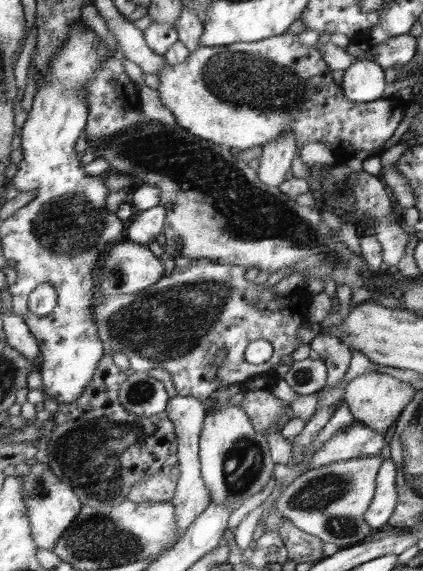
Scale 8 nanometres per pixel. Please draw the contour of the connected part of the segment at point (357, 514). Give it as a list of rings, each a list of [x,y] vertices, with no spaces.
[[[374,456],[309,468],[287,486],[272,511],[281,513],[294,527],[339,548],[366,541],[375,529],[366,523],[364,516],[377,493],[378,471],[384,462],[383,457]]]

